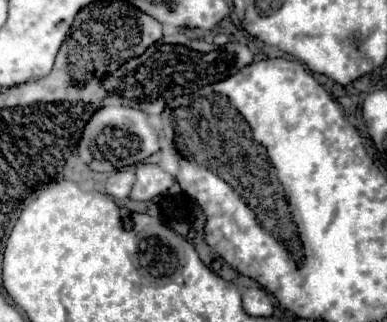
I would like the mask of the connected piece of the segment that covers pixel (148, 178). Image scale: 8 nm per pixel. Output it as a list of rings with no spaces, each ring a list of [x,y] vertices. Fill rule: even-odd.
[[[137,164],[137,180],[135,186],[131,190],[131,200],[151,200],[159,194],[163,194],[173,182],[175,178],[161,170],[157,164]]]

